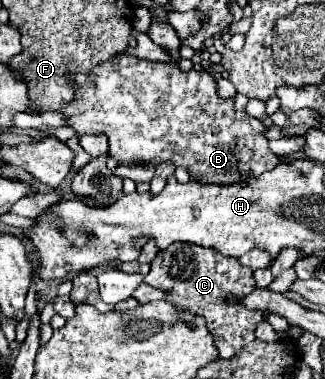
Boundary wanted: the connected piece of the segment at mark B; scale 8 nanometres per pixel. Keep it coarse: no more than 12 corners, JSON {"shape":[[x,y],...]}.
{"shape":[[127,53],[59,109],[119,163],[229,185],[279,163],[203,69]]}

